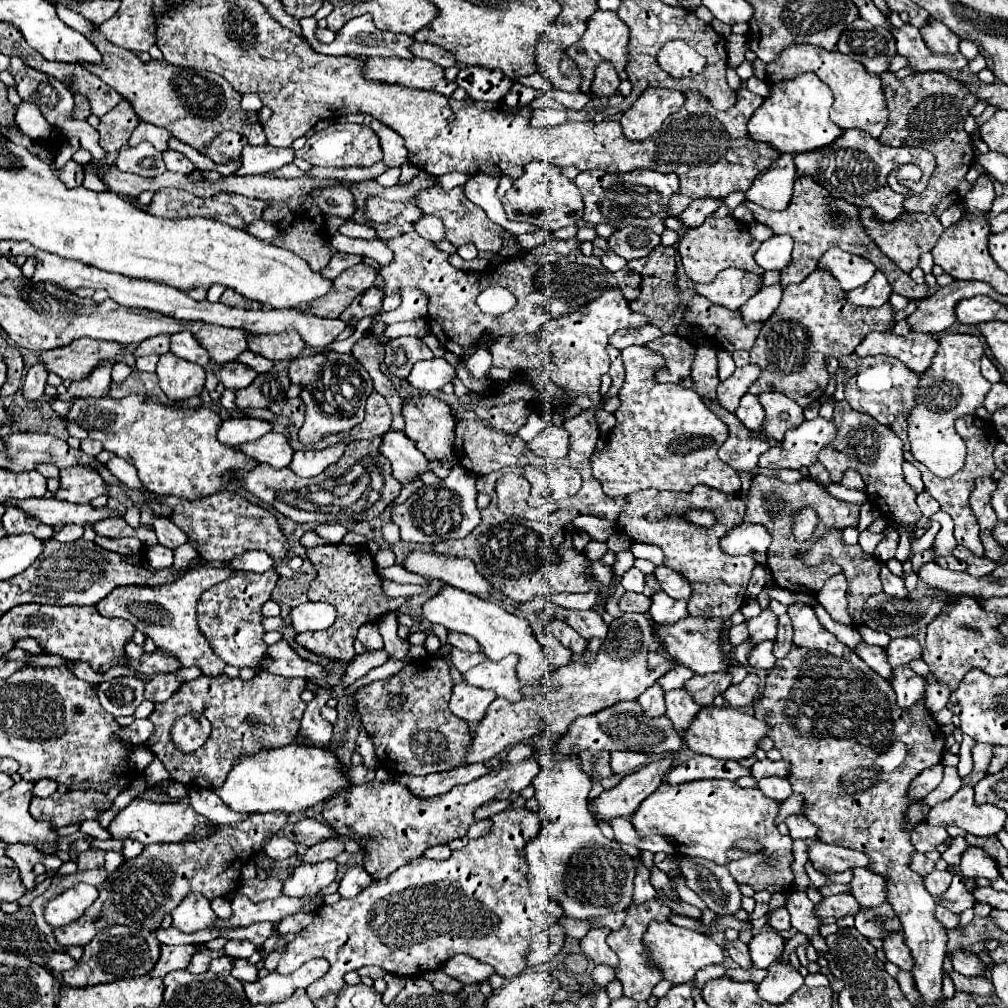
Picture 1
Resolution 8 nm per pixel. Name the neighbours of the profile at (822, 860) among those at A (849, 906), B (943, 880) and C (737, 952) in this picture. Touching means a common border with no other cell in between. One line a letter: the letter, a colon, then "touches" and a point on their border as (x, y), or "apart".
A: apart
B: apart
C: apart

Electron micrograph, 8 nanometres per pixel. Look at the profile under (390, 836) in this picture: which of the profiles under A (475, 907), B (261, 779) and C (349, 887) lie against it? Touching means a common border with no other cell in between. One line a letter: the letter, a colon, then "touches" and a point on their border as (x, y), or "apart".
A: touches (398, 868)
B: touches (336, 795)
C: touches (368, 872)

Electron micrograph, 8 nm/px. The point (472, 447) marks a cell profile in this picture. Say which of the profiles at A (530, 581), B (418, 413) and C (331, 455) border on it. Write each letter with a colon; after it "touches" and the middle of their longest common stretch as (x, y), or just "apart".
A: touches (488, 473)
B: touches (455, 435)
C: apart

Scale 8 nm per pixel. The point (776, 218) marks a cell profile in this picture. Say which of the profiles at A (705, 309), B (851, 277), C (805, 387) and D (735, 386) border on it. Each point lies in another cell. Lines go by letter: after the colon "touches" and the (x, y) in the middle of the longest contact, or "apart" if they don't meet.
A: apart
B: touches (848, 252)
C: touches (802, 281)
D: apart

